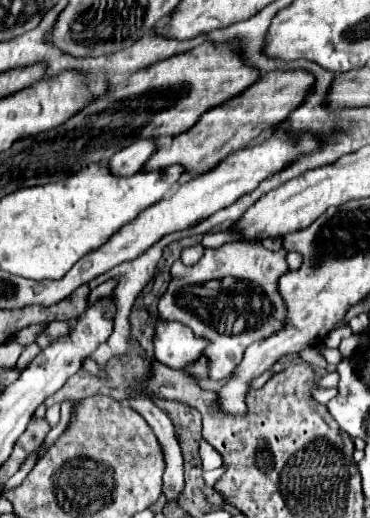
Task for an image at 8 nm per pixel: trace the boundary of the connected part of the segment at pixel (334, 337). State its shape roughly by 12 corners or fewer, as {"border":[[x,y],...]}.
{"border":[[348,324],[332,330],[323,343],[328,348],[338,348],[345,334],[352,334]]}

